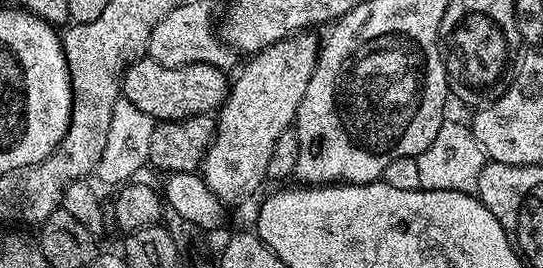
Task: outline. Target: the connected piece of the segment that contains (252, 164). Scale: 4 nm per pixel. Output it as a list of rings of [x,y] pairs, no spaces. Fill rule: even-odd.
[[[302,31],[285,37],[282,41],[271,43],[271,47],[261,49],[248,58],[241,74],[232,78],[229,95],[216,118],[217,134],[209,143],[205,159],[201,162],[200,174],[205,178],[205,186],[226,206],[232,207],[236,201],[245,201],[261,184],[267,181],[267,162],[275,147],[275,139],[283,135],[296,122],[299,103],[303,103],[303,94],[307,92],[307,83],[317,69],[319,37],[316,32]]]

